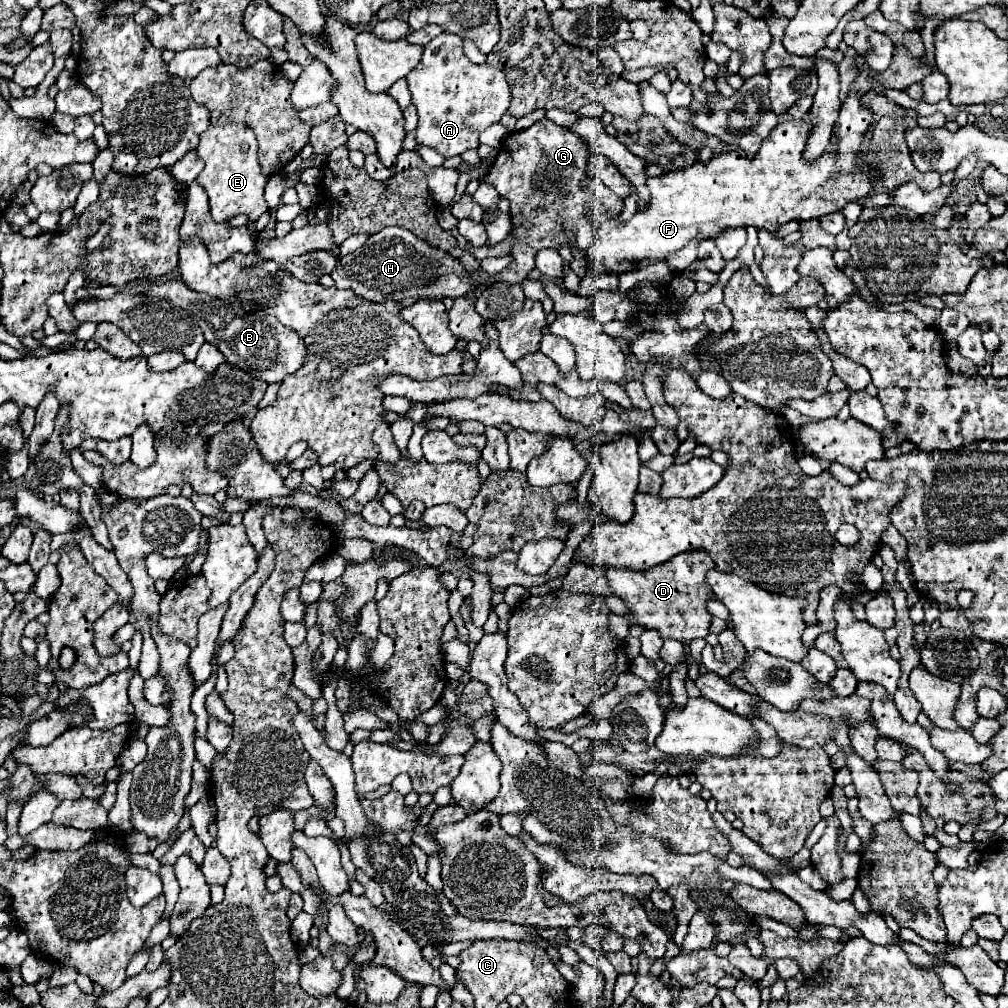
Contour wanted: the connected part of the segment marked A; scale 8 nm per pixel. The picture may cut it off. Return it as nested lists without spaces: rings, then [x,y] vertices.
[[[449,32],[439,34],[425,46],[423,58],[407,76],[407,82],[413,96],[411,102],[419,114],[417,142],[431,146],[445,158],[477,148],[477,136],[493,122],[499,122],[511,104],[505,74],[487,64],[473,64],[463,54],[461,38]]]

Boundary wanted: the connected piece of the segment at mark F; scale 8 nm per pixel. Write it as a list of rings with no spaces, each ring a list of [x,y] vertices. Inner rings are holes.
[[[899,44],[895,46],[893,62],[885,72],[875,74],[863,54],[855,58],[855,66],[859,68],[859,74],[849,86],[849,94],[843,100],[841,114],[833,130],[837,142],[831,142],[817,162],[803,158],[805,142],[813,126],[817,126],[817,120],[787,118],[771,130],[771,136],[763,142],[755,160],[749,160],[743,150],[731,150],[719,156],[715,154],[709,162],[695,162],[659,178],[649,178],[649,208],[637,212],[627,224],[621,224],[617,218],[597,224],[597,242],[591,248],[589,258],[613,274],[641,270],[647,264],[665,258],[665,254],[681,250],[697,236],[715,238],[721,230],[741,226],[777,232],[779,226],[791,220],[821,218],[831,212],[841,212],[849,202],[867,198],[879,176],[865,174],[863,170],[857,174],[857,156],[863,152],[861,140],[875,122],[873,112],[861,104],[861,98],[867,92],[881,94],[867,80],[877,78],[883,88],[907,90],[911,84],[921,82],[929,72],[933,72],[933,66],[929,66],[927,58],[913,58],[907,48]]]

